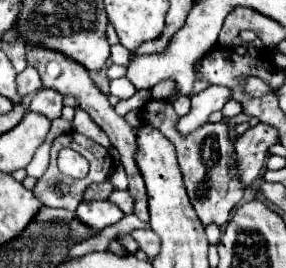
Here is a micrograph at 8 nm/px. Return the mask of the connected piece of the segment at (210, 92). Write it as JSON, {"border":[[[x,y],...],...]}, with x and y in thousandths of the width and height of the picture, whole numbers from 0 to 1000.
{"border":[[[731,321],[696,351],[675,351],[661,425],[619,448],[619,493],[633,493],[640,507],[675,500],[689,478],[724,463],[731,433],[745,418],[766,418],[801,366],[808,366],[808,343],[787,321]]]}

